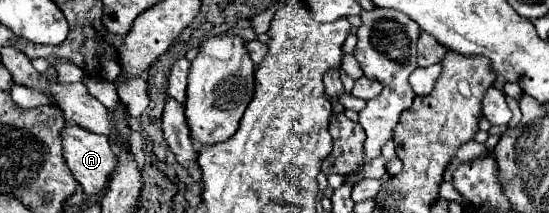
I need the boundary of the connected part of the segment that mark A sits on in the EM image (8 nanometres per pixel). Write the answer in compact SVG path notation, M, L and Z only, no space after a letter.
M76 124L64 126L62 132L60 132L60 138L62 138L64 162L68 164L70 172L78 180L78 184L84 188L84 192L98 194L106 186L108 176L112 174L112 170L116 166L116 154L114 154L114 150L110 146L110 140L106 136L102 136L102 134L86 132L82 126L76 126Z

